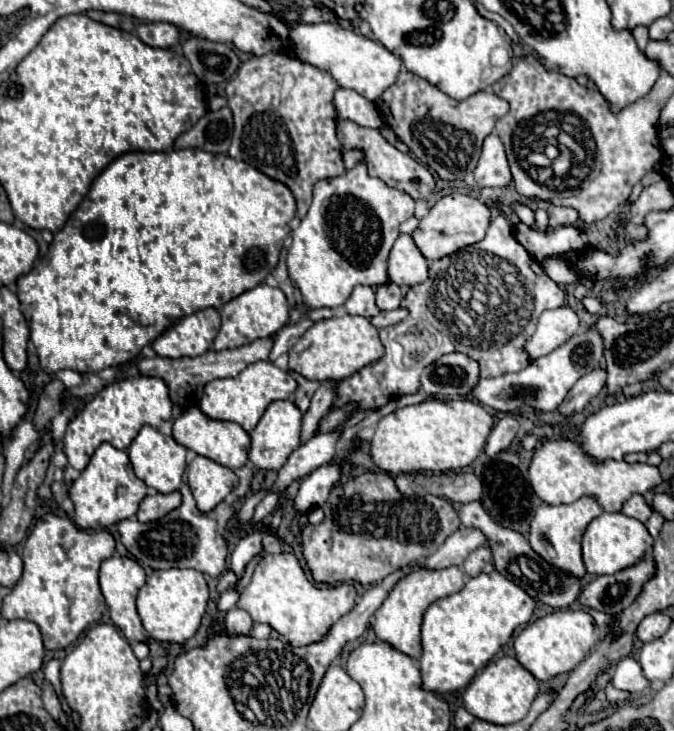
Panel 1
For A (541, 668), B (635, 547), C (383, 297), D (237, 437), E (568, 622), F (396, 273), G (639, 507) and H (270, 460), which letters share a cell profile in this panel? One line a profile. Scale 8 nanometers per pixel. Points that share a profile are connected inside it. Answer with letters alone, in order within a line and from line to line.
A E
B
C
D
F
G
H

